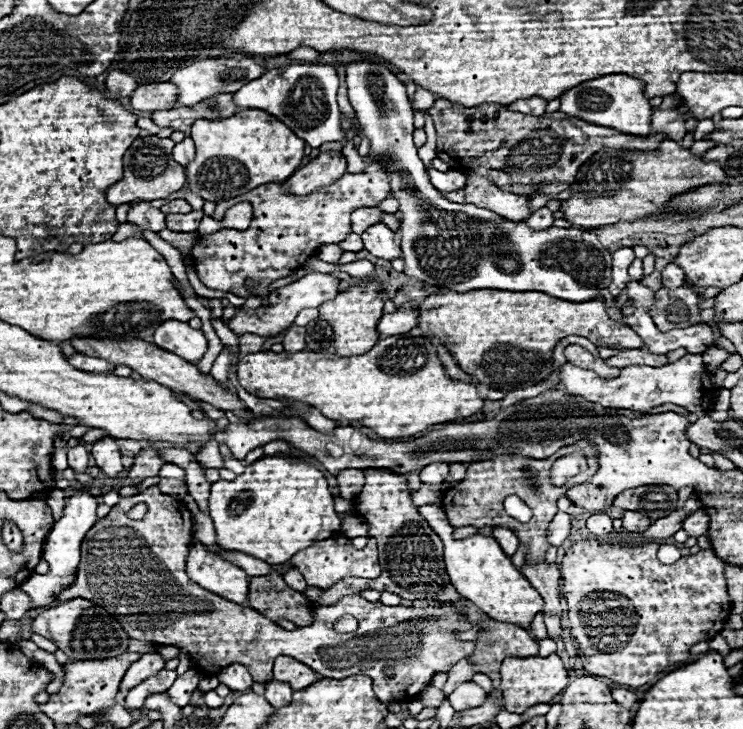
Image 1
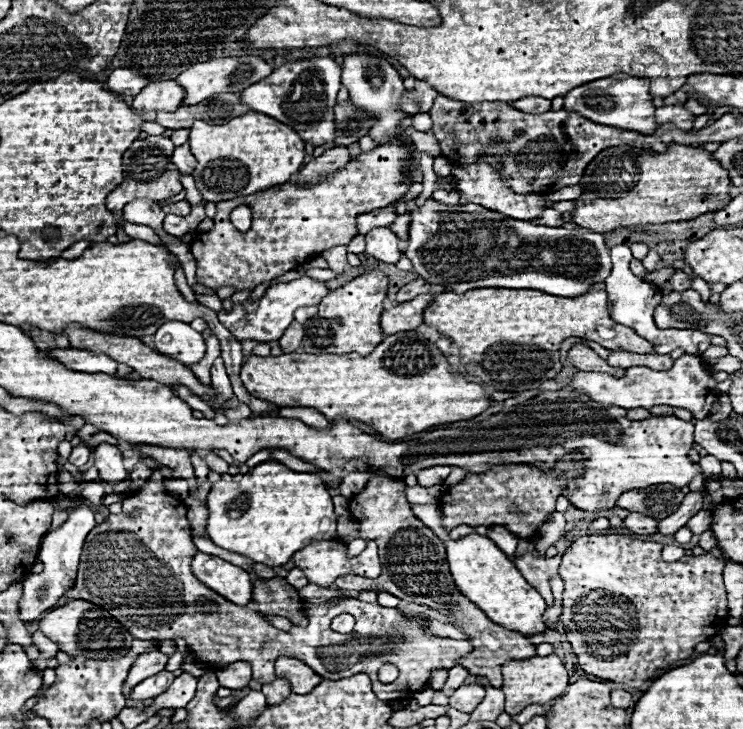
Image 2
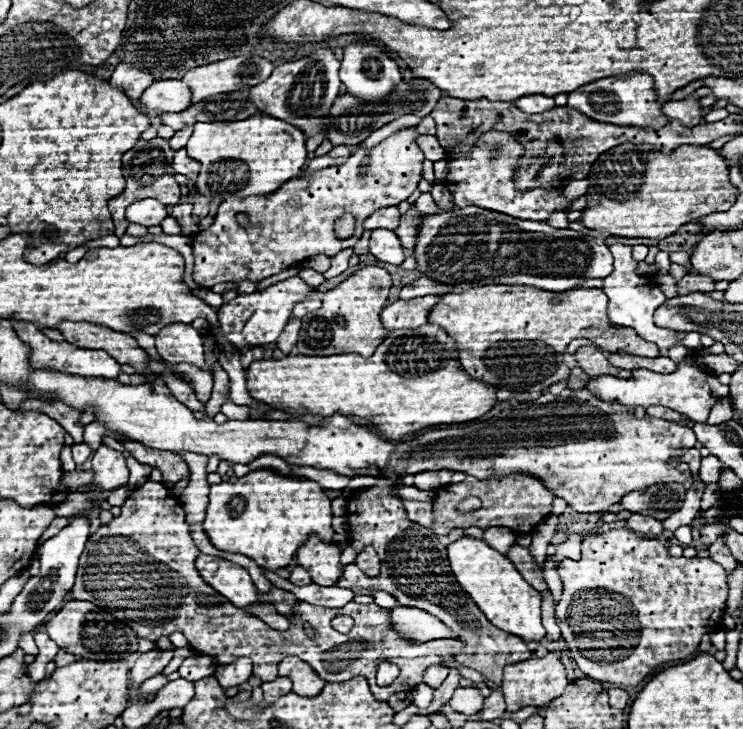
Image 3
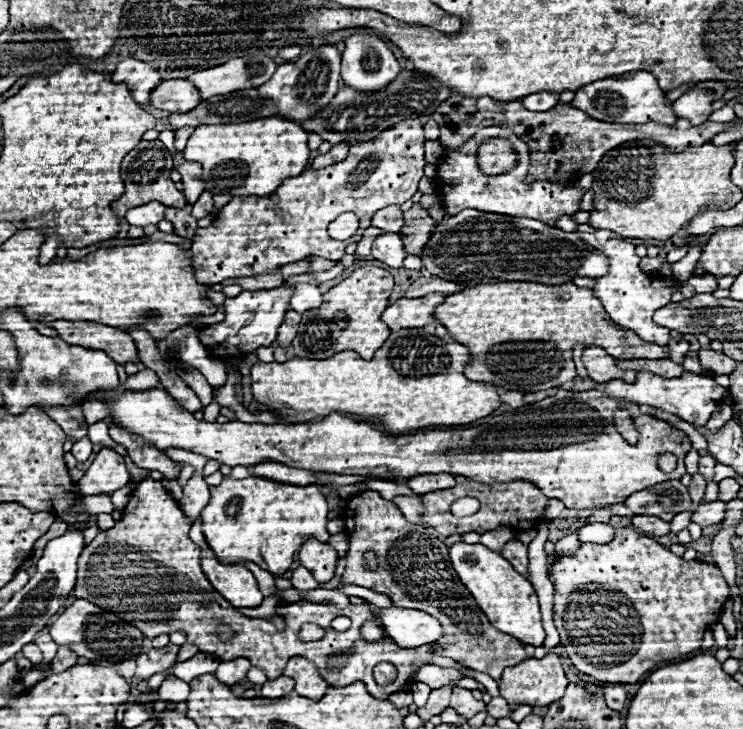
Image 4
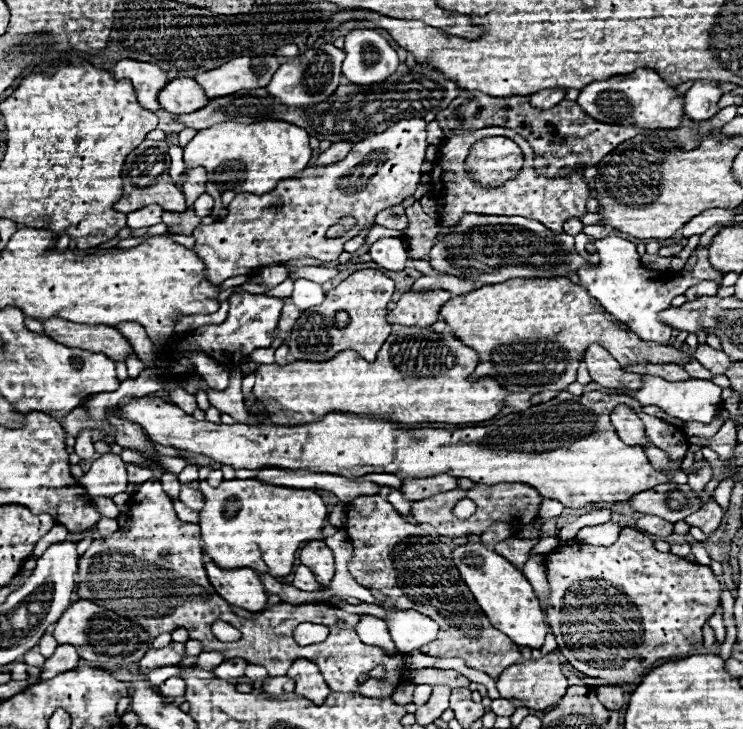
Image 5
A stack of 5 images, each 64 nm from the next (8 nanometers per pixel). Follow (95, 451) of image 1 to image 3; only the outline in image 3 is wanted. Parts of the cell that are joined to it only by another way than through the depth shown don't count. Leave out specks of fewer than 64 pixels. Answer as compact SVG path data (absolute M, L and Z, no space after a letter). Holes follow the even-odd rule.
M104 444L92 456L92 470L94 470L92 484L80 486L80 492L116 490L128 482L126 458L122 456L122 452L116 452Z

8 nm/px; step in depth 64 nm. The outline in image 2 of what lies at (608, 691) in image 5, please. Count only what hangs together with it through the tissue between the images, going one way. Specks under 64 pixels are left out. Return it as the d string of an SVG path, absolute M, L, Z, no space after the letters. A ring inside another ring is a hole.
M612 690L612 706L628 708L632 704L632 696L626 690Z

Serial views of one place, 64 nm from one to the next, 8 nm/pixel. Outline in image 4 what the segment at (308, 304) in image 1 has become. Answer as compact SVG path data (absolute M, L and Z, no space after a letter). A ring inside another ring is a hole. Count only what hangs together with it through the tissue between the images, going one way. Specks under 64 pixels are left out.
M274 288L274 290L256 290L248 292L242 290L236 298L226 298L226 318L220 324L212 324L198 330L200 342L214 350L214 354L224 358L242 358L244 354L254 352L260 346L270 346L276 340L276 330L280 328L284 314L288 310L288 298L292 296L294 288Z

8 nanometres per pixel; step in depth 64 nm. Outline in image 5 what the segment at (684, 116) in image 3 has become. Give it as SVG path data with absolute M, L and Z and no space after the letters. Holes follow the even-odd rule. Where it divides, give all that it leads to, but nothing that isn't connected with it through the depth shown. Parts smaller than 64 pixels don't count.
M696 80L694 86L684 94L684 114L696 122L708 120L718 114L718 102L722 98L720 82Z

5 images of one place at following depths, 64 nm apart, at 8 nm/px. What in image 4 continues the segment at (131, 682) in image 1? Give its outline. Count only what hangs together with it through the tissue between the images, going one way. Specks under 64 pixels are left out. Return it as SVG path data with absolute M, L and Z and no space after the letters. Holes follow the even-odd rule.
M170 644L166 648L152 648L144 654L140 654L136 658L136 678L148 680L152 674L162 672L162 670L170 668L172 664L176 664L178 650L180 650L180 646L174 648L174 644Z

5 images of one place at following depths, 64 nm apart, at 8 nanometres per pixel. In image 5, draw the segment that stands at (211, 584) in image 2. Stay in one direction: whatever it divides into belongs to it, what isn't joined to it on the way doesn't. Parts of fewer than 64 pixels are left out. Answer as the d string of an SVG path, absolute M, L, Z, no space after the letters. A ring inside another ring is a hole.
M214 562L206 564L210 584L232 606L240 606L248 612L262 612L268 604L268 594L262 586L260 574L252 568L222 570Z

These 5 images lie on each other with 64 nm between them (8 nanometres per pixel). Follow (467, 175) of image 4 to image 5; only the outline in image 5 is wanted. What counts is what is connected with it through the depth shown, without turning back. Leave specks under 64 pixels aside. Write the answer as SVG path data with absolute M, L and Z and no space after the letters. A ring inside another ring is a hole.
M480 128L476 132L450 132L442 144L438 146L438 154L434 158L434 166L430 172L430 196L436 200L438 206L438 224L440 232L452 232L456 220L460 220L464 214L484 214L484 216L524 216L530 220L538 220L552 232L562 232L562 226L570 218L582 218L588 214L586 200L590 196L590 188L584 182L582 170L576 170L568 174L566 178L544 178L534 172L532 164L532 148L530 144L512 132L510 128ZM484 136L504 136L514 140L522 152L526 166L520 170L520 178L506 182L500 188L482 188L476 182L468 178L468 172L464 170L464 158L468 156L468 148Z

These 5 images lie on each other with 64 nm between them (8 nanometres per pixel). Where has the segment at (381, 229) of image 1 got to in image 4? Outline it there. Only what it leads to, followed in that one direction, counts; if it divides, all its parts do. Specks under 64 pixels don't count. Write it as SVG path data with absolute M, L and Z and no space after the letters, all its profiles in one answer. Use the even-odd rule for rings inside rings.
M398 234L378 236L372 244L372 256L374 260L380 260L390 268L402 268L406 252L404 252L404 244L400 236Z

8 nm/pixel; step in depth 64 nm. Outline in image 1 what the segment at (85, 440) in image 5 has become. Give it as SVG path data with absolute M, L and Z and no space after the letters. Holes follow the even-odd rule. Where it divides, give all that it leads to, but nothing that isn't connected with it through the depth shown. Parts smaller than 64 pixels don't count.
M74 446L68 450L68 464L76 472L84 472L88 468L88 450L84 446Z

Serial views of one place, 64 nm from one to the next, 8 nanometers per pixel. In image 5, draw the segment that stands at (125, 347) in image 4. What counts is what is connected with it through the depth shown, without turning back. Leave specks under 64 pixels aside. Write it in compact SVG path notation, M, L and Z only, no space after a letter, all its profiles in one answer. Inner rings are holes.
M60 318L42 320L42 326L44 326L44 336L58 340L58 344L90 350L90 352L100 352L112 358L114 362L126 360L126 356L132 352L130 342L124 336L120 336L116 328L104 328L100 324L96 326L72 324Z

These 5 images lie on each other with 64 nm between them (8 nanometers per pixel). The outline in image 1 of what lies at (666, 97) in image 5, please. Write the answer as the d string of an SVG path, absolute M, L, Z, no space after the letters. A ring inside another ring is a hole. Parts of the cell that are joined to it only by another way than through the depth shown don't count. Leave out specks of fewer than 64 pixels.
M610 74L610 76L600 76L596 80L588 80L584 84L578 84L576 88L570 88L560 96L560 110L566 112L568 116L586 120L590 124L606 126L606 128L616 128L620 132L630 132L634 136L650 136L652 126L650 126L650 116L652 116L652 106L648 98L644 96L644 82L636 80L626 74Z

